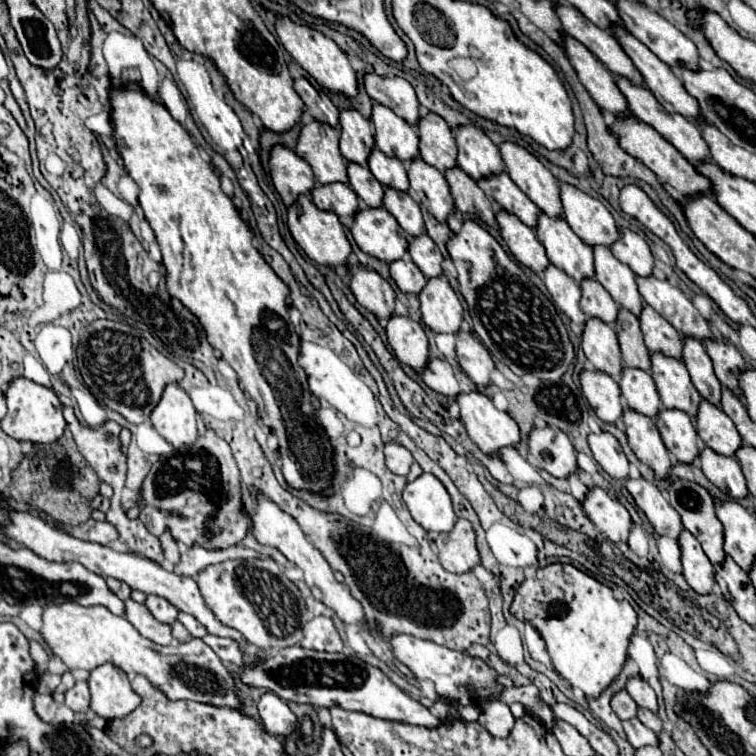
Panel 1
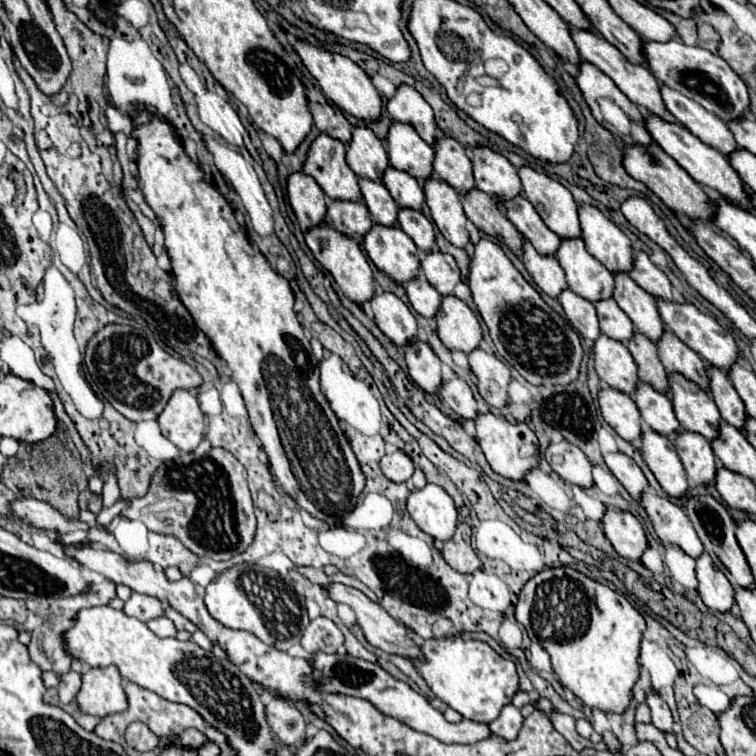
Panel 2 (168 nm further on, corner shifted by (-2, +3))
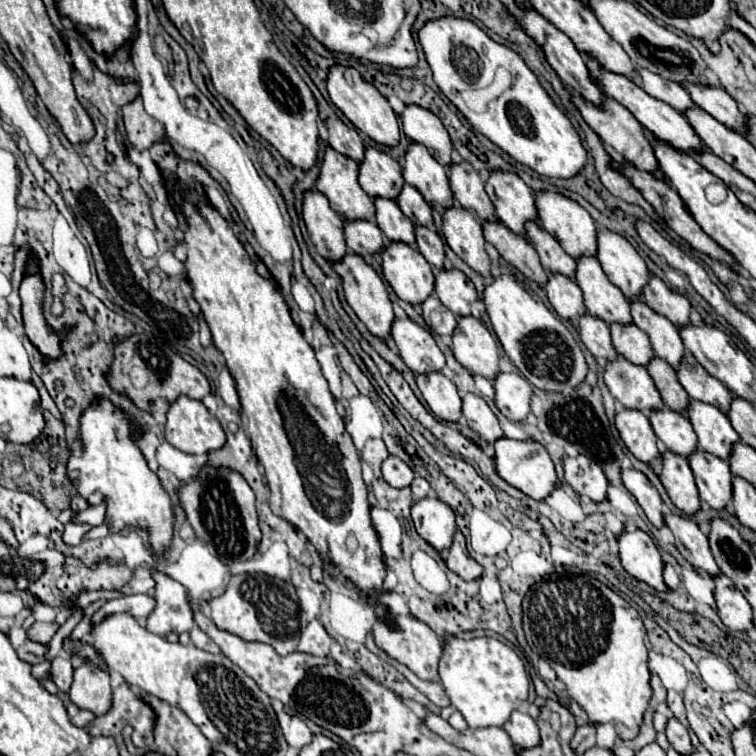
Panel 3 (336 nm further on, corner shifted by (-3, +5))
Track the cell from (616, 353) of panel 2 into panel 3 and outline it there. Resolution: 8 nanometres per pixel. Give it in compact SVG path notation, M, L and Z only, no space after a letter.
M618 356L614 362L606 362L604 382L612 396L626 408L658 410L664 406L654 380L644 366L634 366L630 360Z

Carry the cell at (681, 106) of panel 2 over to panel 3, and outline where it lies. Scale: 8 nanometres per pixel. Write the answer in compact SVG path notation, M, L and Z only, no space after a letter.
M638 70L638 76L642 80L640 86L642 86L644 92L666 102L674 110L682 112L682 110L686 110L686 106L694 106L694 102L690 102L690 94L686 94L686 90L682 90L680 84L670 82L666 78L658 76L658 74L648 72L648 70Z

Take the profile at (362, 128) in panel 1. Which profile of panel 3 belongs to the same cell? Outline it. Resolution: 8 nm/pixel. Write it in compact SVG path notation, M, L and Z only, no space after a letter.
M368 146L364 152L364 158L360 162L358 172L360 186L368 196L384 196L384 198L396 198L404 178L402 168L396 160L392 160L386 152Z

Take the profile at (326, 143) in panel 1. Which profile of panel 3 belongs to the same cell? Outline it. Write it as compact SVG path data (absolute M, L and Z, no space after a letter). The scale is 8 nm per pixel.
M326 146L324 160L320 166L320 174L314 182L314 188L320 190L328 200L336 214L340 214L346 220L372 220L374 218L374 204L370 196L362 190L358 184L358 162L352 158L346 158L344 154L338 154L332 146Z

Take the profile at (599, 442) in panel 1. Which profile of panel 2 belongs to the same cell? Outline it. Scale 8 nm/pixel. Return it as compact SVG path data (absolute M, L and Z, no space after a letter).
M621 452L605 454L605 464L613 472L613 476L625 486L625 490L631 494L631 498L641 502L641 496L647 488L647 478L641 472L641 468L629 456L625 456Z

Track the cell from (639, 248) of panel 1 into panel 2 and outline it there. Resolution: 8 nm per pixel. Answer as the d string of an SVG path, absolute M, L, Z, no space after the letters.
M645 252L635 254L635 268L633 272L629 272L629 276L637 282L637 286L641 286L651 296L673 300L673 288L671 288L669 278L649 260Z

